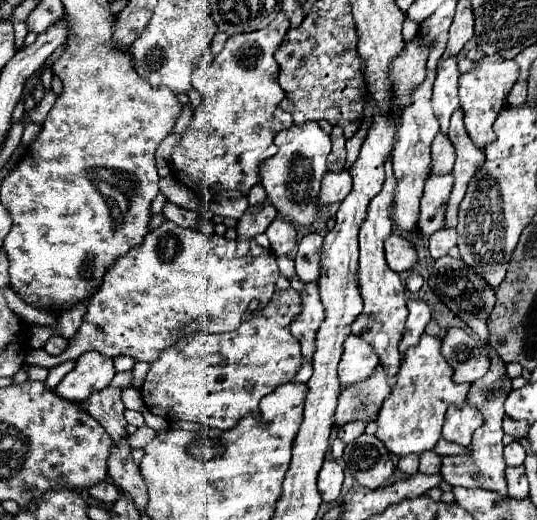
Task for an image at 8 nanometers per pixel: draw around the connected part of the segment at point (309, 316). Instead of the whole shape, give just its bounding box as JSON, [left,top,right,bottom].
[291,282,325,362]

